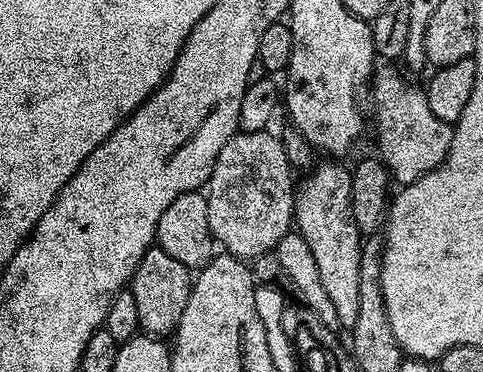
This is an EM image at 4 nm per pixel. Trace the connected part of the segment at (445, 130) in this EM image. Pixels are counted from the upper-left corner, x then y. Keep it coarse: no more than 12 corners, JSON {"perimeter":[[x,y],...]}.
{"perimeter":[[395,70],[373,78],[377,154],[404,187],[442,164],[453,126]]}

